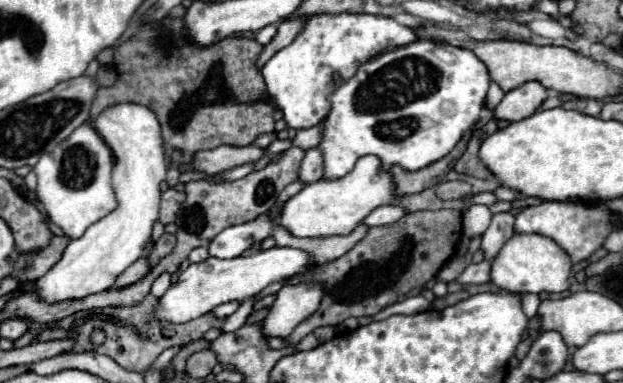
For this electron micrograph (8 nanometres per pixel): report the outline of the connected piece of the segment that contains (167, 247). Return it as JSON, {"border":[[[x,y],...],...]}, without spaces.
{"border":[[[165,232],[165,234],[155,242],[153,252],[149,254],[149,268],[155,268],[155,264],[157,264],[161,258],[165,258],[167,254],[171,254],[173,248],[175,248],[175,236]]]}

